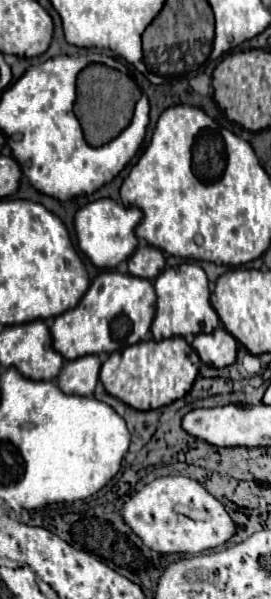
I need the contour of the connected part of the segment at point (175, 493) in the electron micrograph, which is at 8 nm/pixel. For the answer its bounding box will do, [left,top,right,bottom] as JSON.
[120,476,236,554]

